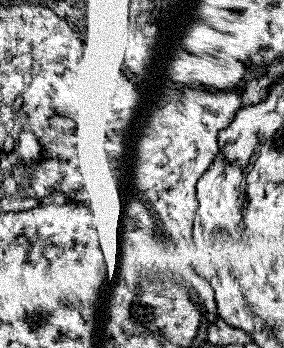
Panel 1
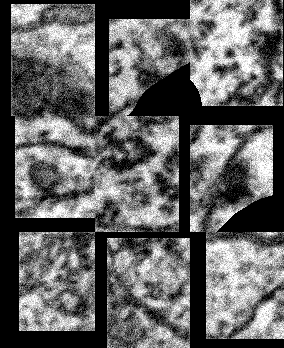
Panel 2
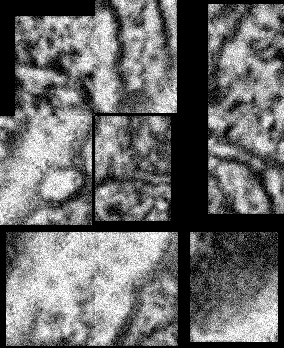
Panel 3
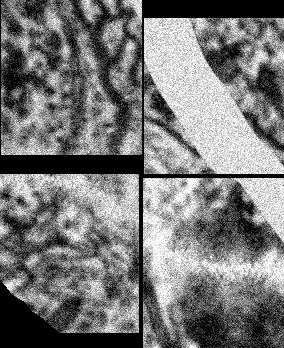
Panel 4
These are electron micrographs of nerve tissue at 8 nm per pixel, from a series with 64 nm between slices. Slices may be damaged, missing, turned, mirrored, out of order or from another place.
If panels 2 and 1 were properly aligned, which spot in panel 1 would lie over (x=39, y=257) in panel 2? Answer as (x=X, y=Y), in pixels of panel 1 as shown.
(x=6, y=115)

